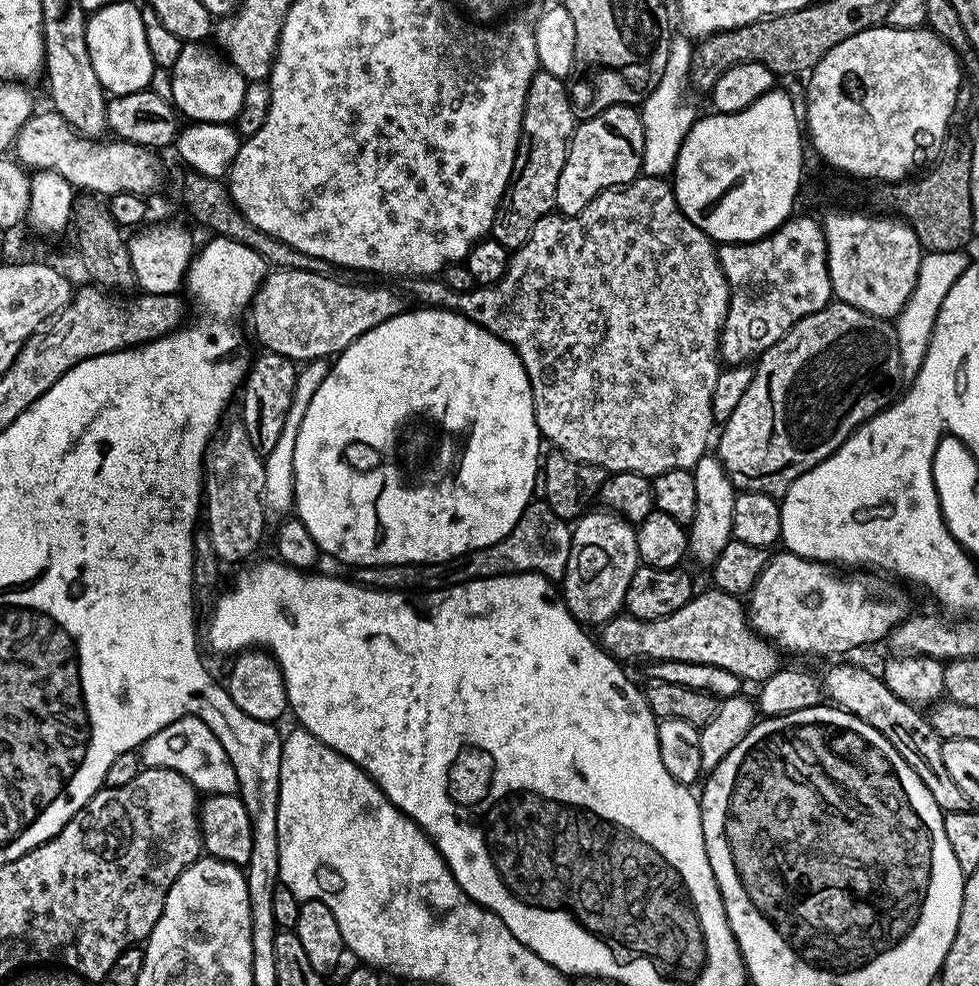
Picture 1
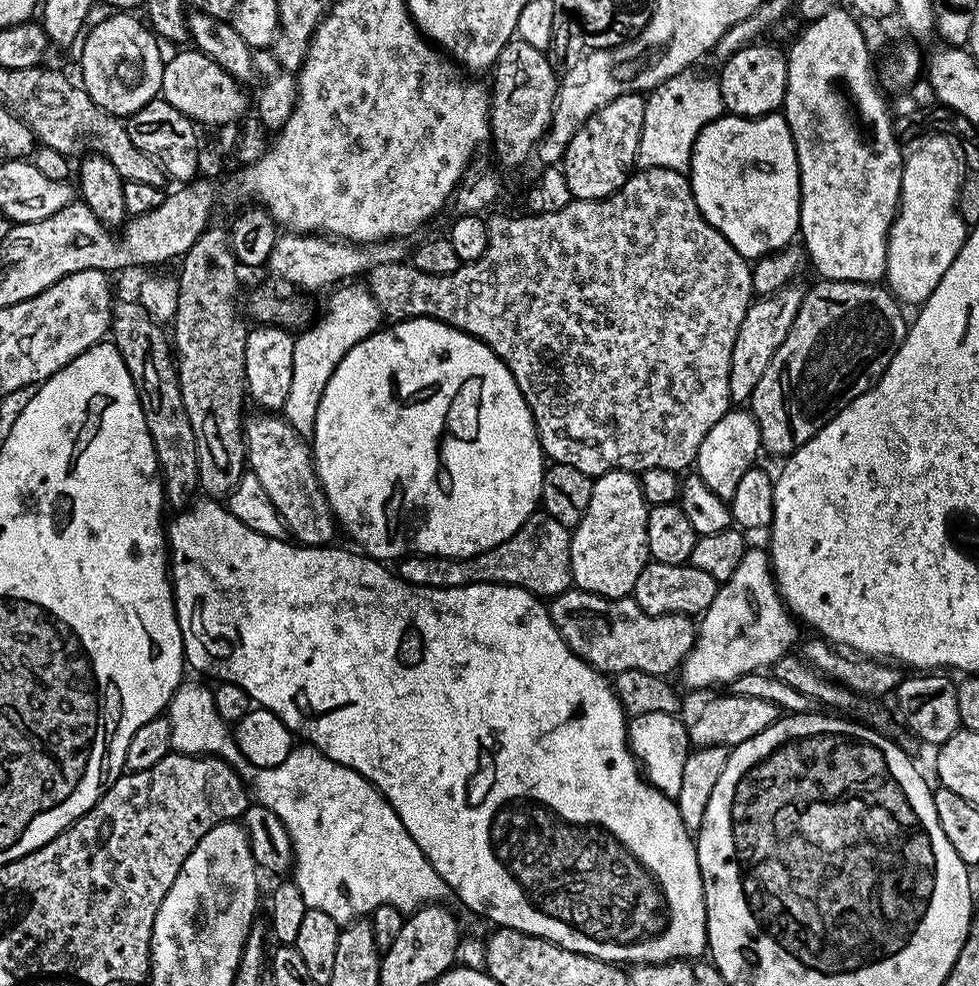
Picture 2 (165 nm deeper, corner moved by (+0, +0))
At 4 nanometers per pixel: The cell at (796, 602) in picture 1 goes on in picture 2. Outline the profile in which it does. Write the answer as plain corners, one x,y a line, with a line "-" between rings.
749,547
742,554
742,562
738,562
738,570
734,570
734,574
730,574
730,578
717,587
714,602
710,602
708,609
699,617
696,641
678,669
678,677
680,676
681,682
688,688
712,688
715,684
731,685
732,681
746,674
771,669
774,662
789,655
801,639
800,631
801,625
788,611
788,606
776,587
769,553
765,549
763,552
760,548

